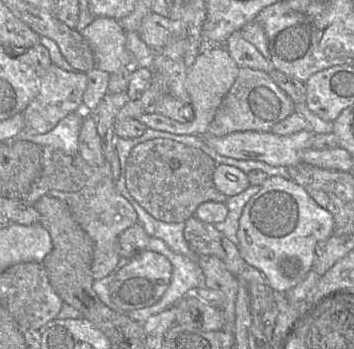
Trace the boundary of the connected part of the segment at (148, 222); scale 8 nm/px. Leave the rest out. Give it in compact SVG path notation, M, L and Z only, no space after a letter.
M120 172L119 179L115 182L117 191L133 206L137 221L143 226L150 237L161 239L174 252L195 256L186 239L184 238L184 222L168 223L151 216L130 195L126 187L125 172Z

